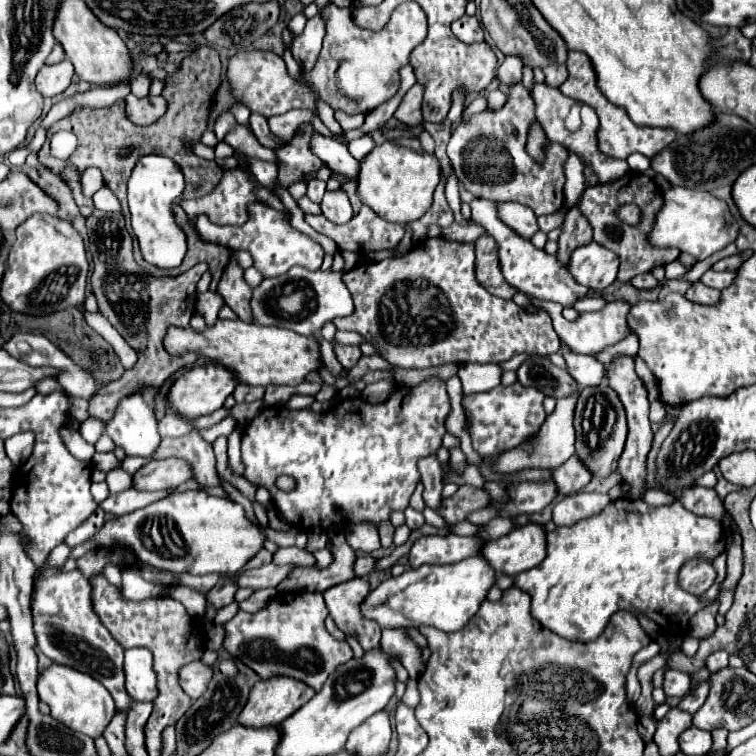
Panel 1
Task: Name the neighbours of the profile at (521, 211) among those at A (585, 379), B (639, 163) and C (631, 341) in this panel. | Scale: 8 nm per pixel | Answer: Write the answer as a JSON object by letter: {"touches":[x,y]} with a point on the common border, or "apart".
{"A":"apart","B":"apart","C":"apart"}

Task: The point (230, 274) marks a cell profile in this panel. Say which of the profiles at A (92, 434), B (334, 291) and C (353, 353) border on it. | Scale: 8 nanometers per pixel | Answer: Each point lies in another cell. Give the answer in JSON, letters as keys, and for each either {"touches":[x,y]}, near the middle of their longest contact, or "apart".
{"A":"apart","B":{"touches":[249,306]},"C":"apart"}

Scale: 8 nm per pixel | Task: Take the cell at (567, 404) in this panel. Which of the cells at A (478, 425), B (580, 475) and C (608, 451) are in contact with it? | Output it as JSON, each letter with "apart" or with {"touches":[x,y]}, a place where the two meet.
{"A":{"touches":[526,439]},"B":{"touches":[564,461]},"C":{"touches":[572,424]}}

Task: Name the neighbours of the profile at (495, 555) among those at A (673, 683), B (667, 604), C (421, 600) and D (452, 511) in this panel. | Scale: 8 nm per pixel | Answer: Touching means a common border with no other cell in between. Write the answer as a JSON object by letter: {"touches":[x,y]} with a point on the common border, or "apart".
{"A":"apart","B":{"touches":[539,562]},"C":{"touches":[488,562]},"D":"apart"}

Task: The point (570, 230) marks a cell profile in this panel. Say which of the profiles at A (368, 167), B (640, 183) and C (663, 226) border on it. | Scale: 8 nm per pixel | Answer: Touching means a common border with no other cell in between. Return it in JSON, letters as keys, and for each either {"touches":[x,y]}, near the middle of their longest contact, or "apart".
{"A":"apart","B":{"touches":[587,219]},"C":"apart"}

